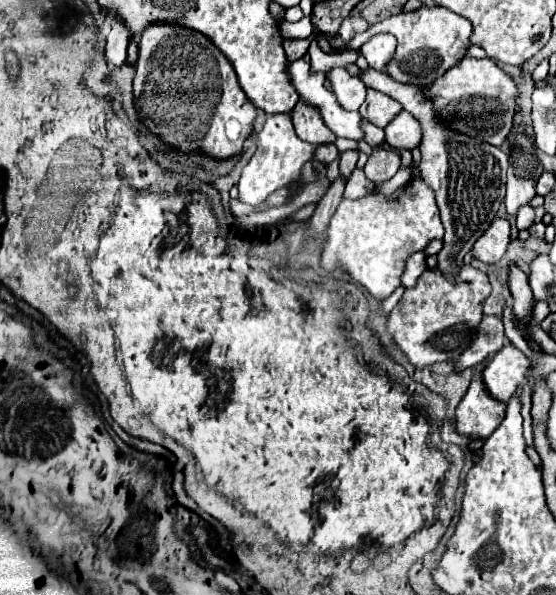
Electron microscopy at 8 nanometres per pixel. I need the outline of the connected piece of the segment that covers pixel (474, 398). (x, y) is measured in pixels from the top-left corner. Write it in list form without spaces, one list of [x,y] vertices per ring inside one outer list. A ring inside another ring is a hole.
[[[478,367],[478,375],[472,379],[468,393],[456,407],[456,431],[460,435],[486,439],[502,423],[504,411],[504,403],[494,403],[494,399],[486,395],[486,389],[482,387],[482,367]]]

